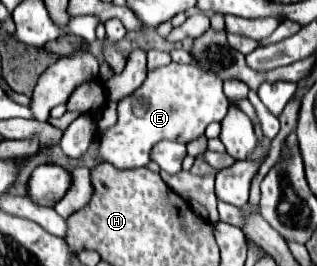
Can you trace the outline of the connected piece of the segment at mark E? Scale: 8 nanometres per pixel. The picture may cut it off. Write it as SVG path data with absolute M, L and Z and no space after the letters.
M176 64L154 68L144 84L118 104L118 120L100 138L100 160L120 170L132 170L150 162L150 150L160 140L188 144L204 134L210 122L220 122L230 106L222 92L222 80L200 66Z

